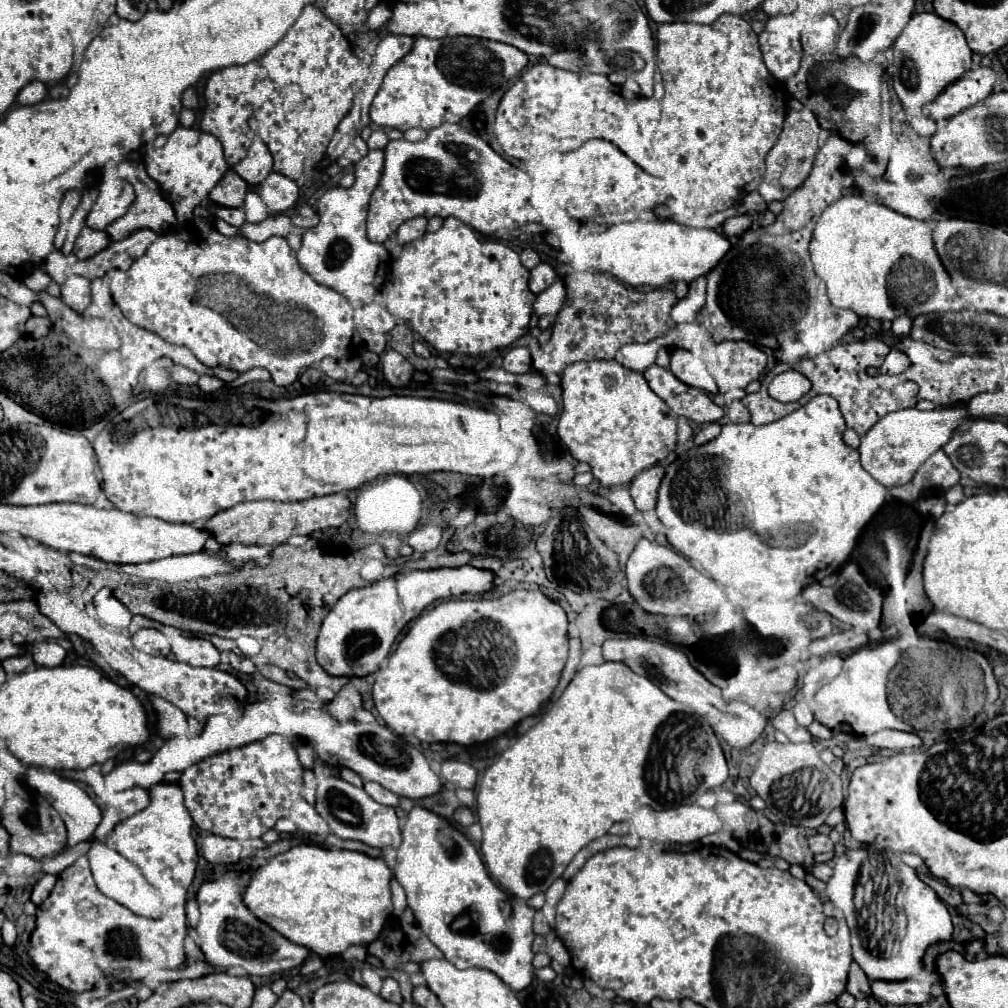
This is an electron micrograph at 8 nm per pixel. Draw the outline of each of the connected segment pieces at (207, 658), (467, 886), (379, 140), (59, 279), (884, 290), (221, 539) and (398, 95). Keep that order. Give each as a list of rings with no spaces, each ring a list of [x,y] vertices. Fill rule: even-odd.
[[[184,633],[172,635],[170,637],[170,647],[172,647],[172,657],[196,665],[196,667],[218,667],[220,665],[220,651],[206,639],[202,637],[190,637]]]
[[[414,807],[406,817],[406,827],[402,827],[402,845],[398,847],[396,865],[392,869],[398,883],[404,887],[408,897],[408,907],[414,911],[416,921],[420,923],[426,937],[444,953],[444,957],[454,963],[458,969],[480,967],[496,973],[512,991],[526,989],[534,979],[532,960],[532,917],[536,909],[530,907],[530,919],[516,921],[512,917],[512,907],[508,905],[508,895],[492,883],[490,873],[484,867],[484,861],[472,841],[466,839],[448,819],[428,811],[424,807]]]
[[[376,129],[376,131],[370,135],[370,139],[368,139],[368,147],[370,147],[370,149],[384,149],[384,147],[388,145],[388,141],[390,141],[390,137],[386,135],[386,131]]]
[[[52,251],[46,257],[46,263],[42,265],[42,271],[46,271],[58,285],[64,285],[64,281],[66,281],[66,267],[68,267],[66,255],[62,255],[62,251]]]
[[[846,195],[822,211],[814,227],[814,237],[810,241],[810,257],[816,275],[826,283],[832,305],[852,309],[860,317],[892,321],[898,315],[918,317],[922,313],[944,313],[964,309],[958,291],[950,283],[946,283],[948,289],[944,295],[938,293],[934,267],[942,265],[940,257],[936,257],[936,247],[932,245],[932,229],[928,227],[928,223],[906,217],[876,201],[868,201],[862,195]]]
[[[334,493],[334,495],[324,495],[324,497],[312,497],[312,499],[304,499],[304,501],[270,501],[270,499],[262,499],[262,501],[248,501],[248,503],[238,503],[230,509],[224,509],[220,513],[216,513],[214,517],[208,519],[206,523],[206,531],[210,535],[214,535],[214,539],[220,545],[228,545],[228,543],[244,543],[244,545],[276,545],[286,541],[290,535],[308,535],[312,531],[322,531],[328,527],[340,527],[346,519],[348,519],[348,509],[350,509],[350,501],[346,497],[346,493]]]
[[[416,37],[412,51],[384,75],[384,85],[376,93],[370,119],[378,127],[394,129],[434,129],[446,121],[458,123],[484,101],[500,83],[518,75],[528,63],[528,55],[512,45],[478,37]]]

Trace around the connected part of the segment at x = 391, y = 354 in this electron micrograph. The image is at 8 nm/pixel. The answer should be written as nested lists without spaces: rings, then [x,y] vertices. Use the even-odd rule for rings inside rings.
[[[388,347],[388,351],[384,351],[382,355],[382,373],[384,379],[392,385],[392,387],[404,387],[410,383],[412,379],[412,371],[414,367],[394,349]]]

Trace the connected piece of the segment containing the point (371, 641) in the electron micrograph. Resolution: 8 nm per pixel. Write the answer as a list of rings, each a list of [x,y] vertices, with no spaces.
[[[472,565],[442,567],[430,571],[402,571],[394,577],[384,577],[376,583],[350,589],[328,611],[316,639],[316,659],[332,675],[364,677],[378,669],[384,661],[398,633],[416,619],[424,607],[436,599],[458,597],[462,593],[484,593],[494,585],[492,571],[476,569]]]

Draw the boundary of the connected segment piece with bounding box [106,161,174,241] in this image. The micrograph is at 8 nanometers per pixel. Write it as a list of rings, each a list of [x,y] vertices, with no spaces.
[[[122,161],[122,163],[116,167],[116,175],[118,175],[120,179],[126,179],[126,181],[132,183],[134,193],[136,193],[136,201],[130,205],[130,209],[128,209],[128,213],[124,213],[124,217],[112,221],[112,225],[106,227],[106,233],[108,233],[114,241],[124,239],[124,237],[130,235],[132,231],[144,229],[144,227],[146,227],[146,229],[152,229],[152,231],[156,231],[156,233],[160,233],[160,235],[168,233],[168,227],[174,225],[174,209],[172,209],[172,205],[164,199],[164,193],[162,193],[162,189],[158,187],[158,183],[156,183],[154,179],[150,179],[150,175],[146,173],[144,163],[142,163],[142,161]]]

